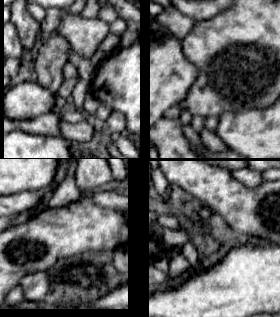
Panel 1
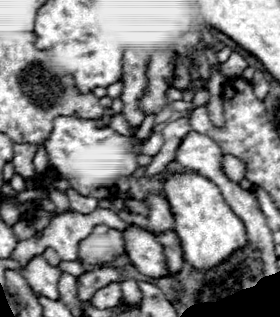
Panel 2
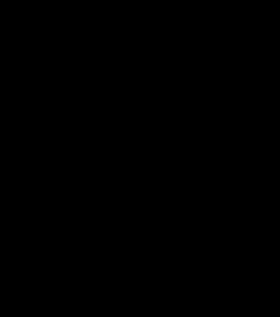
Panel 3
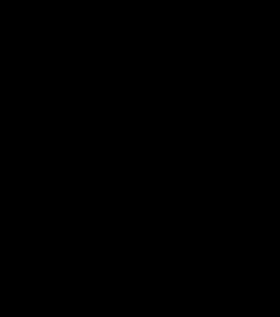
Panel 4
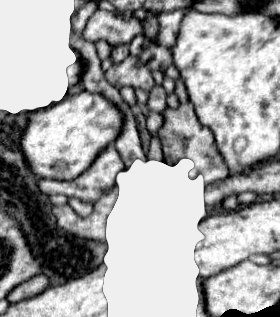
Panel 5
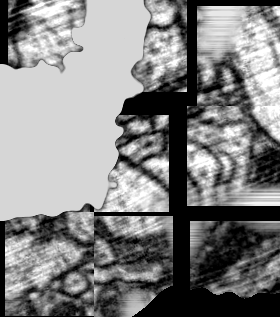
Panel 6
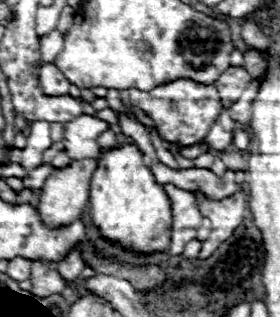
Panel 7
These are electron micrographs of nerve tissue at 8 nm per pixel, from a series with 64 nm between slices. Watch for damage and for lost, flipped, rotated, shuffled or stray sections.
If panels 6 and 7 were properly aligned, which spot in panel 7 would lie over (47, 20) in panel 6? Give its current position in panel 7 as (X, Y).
(103, 21)

